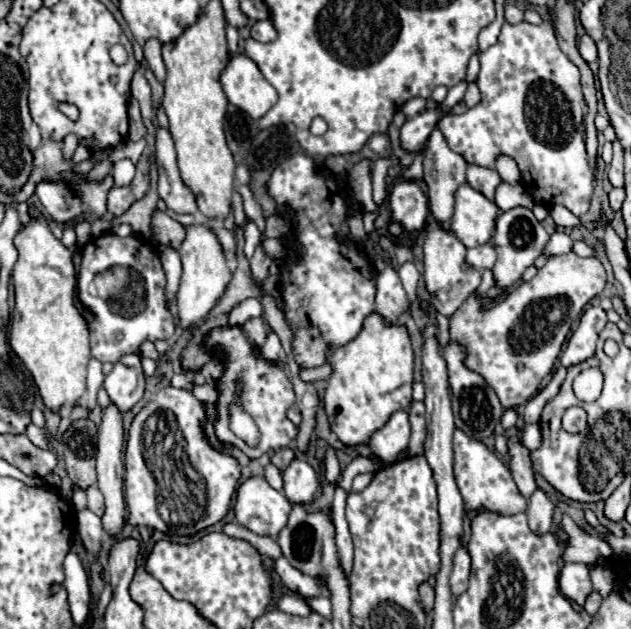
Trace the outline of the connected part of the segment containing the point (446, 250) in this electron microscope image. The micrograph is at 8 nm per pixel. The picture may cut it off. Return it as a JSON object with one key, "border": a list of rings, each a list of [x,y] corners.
{"border":[[[429,222],[425,228],[425,246],[423,246],[423,278],[429,290],[435,310],[443,316],[451,316],[467,296],[475,292],[475,288],[481,284],[481,272],[477,268],[471,268],[465,262],[465,246],[451,234],[445,232],[437,222]]]}

